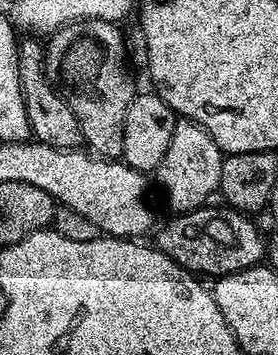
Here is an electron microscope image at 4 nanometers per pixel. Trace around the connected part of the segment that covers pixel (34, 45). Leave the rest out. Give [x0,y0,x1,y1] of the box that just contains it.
[18,36,83,150]

